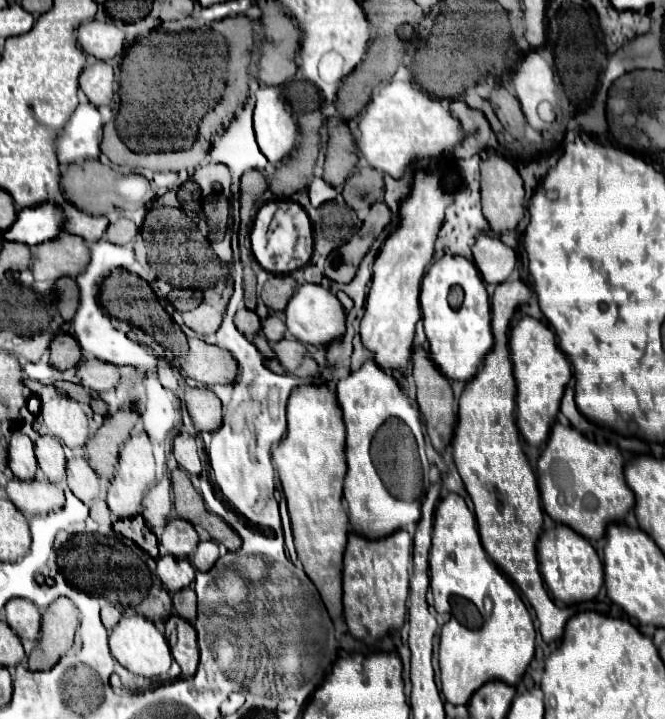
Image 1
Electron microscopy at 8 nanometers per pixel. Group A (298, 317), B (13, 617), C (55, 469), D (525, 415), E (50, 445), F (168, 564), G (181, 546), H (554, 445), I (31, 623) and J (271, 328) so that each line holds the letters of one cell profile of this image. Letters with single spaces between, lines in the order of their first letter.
A
B I
C E
D
F
G
H
J

